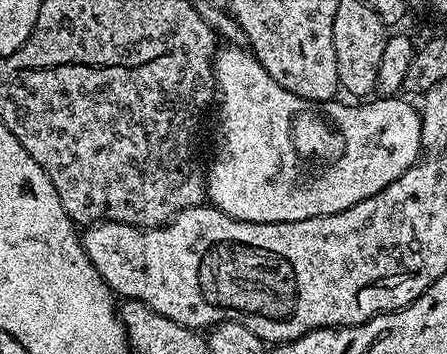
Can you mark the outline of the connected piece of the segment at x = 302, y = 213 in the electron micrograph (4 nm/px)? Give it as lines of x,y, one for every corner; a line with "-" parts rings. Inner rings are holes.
226,45
224,48
218,49
217,57
213,60
213,80
215,83
215,90
219,97
215,102
215,110
217,106
217,143
213,146
213,163
210,164
209,170
207,166
207,198
212,205
216,206
218,210
222,210
227,216
231,216
240,222
294,222
295,220
311,220
319,216
327,216
328,214
338,214
347,208
351,208
355,204
359,204
363,200
367,200
371,196
375,196
375,192
383,192
383,188
387,188
387,184
391,184
395,180
399,180
399,176
403,176
403,172
407,172
407,168
416,166
419,159
422,157
423,151
421,149
421,116
416,105
408,106
407,103
401,99
401,96
377,96
372,100
361,100
356,104
358,106
348,106
347,103
341,102
342,100
334,100
332,102
308,102
299,96
295,96
295,92
287,92
287,88
279,85
265,71
263,64
259,64
257,57
252,54
248,49
242,48
240,45

